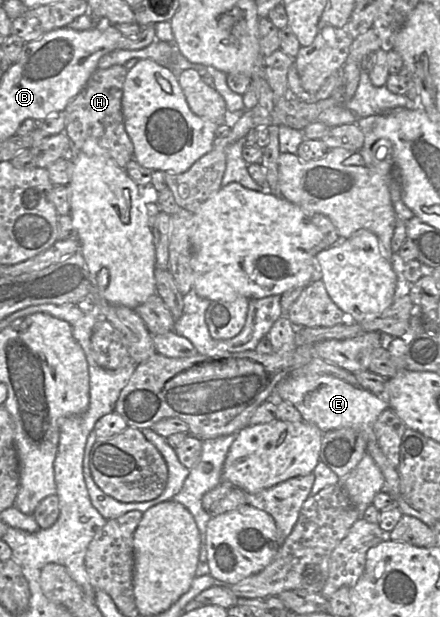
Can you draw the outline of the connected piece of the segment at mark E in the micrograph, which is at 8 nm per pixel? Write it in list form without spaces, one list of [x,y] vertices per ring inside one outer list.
[[[328,375],[286,377],[276,386],[275,392],[277,401],[281,399],[291,403],[300,412],[304,421],[312,423],[322,433],[341,428],[356,428],[364,432],[367,453],[373,458],[385,478],[383,491],[386,491],[393,498],[401,497],[398,470],[382,452],[374,432],[376,420],[388,408],[385,399],[381,399],[359,386]]]

